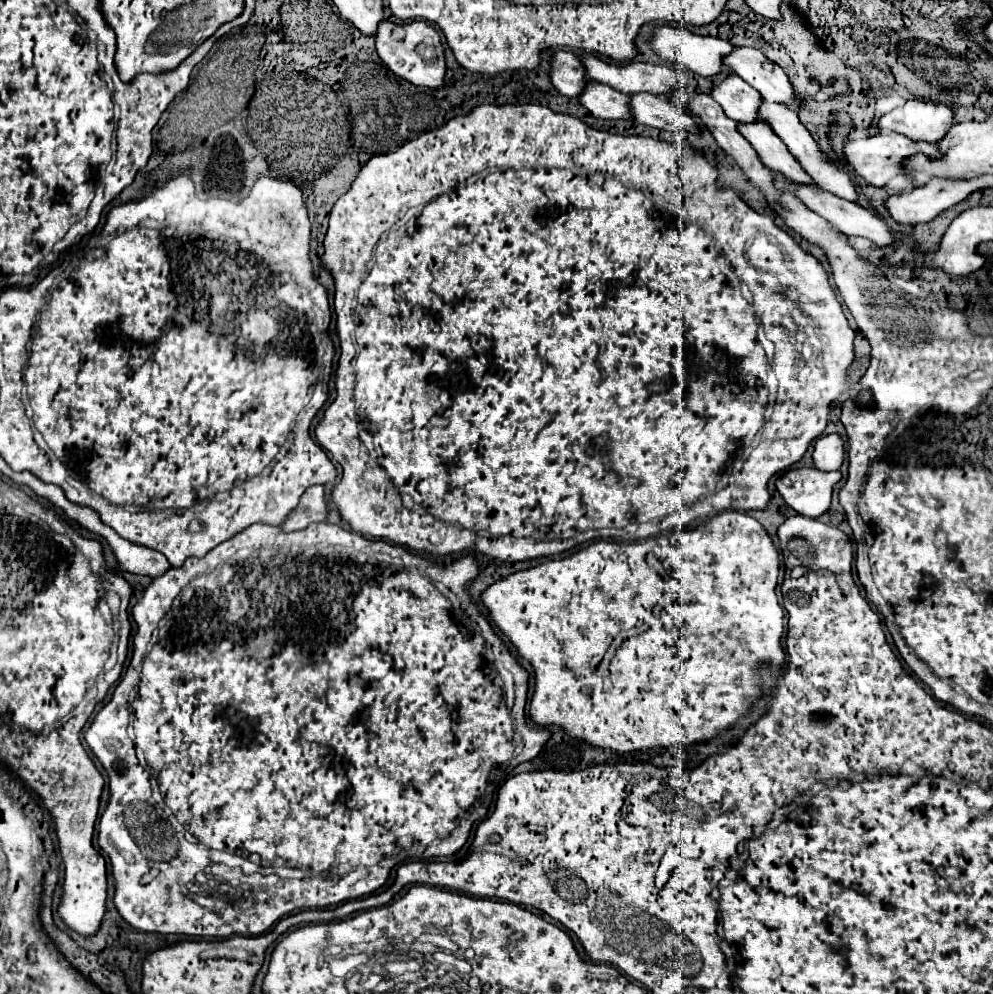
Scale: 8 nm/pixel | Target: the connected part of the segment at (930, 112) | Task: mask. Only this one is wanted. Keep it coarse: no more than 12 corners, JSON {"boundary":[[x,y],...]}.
{"boundary":[[909,100],[885,114],[883,132],[939,142],[955,124],[941,102]]}

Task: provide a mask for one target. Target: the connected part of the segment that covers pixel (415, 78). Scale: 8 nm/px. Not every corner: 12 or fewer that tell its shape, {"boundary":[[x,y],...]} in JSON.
{"boundary":[[383,20],[377,52],[413,86],[445,84],[439,32]]}

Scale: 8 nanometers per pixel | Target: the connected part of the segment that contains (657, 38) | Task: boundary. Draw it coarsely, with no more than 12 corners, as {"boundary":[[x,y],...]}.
{"boundary":[[661,26],[651,48],[711,78],[733,46],[685,28]]}

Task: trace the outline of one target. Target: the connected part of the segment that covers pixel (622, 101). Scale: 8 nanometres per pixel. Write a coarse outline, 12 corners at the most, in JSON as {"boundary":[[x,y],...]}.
{"boundary":[[587,82],[579,100],[595,118],[629,120],[631,96]]}

